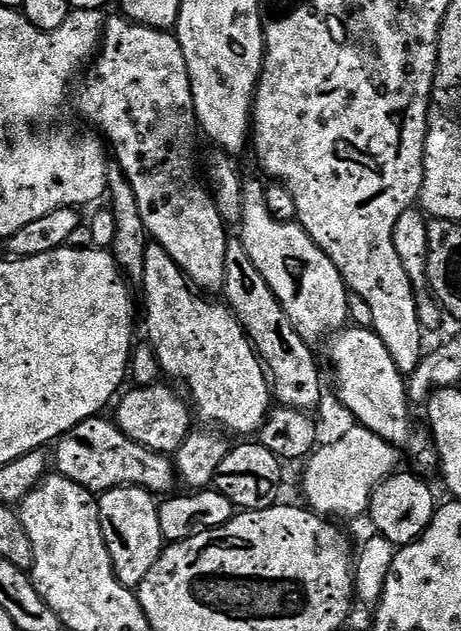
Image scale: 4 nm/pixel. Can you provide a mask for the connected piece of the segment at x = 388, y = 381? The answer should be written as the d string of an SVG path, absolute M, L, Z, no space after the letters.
M348 325L331 336L330 343L332 348L328 355L336 366L334 394L350 409L355 422L397 449L408 447L409 453L420 459L422 466L435 468L438 460L431 438L412 439L412 415L408 412L410 400L405 376L394 365L394 359L375 331Z

